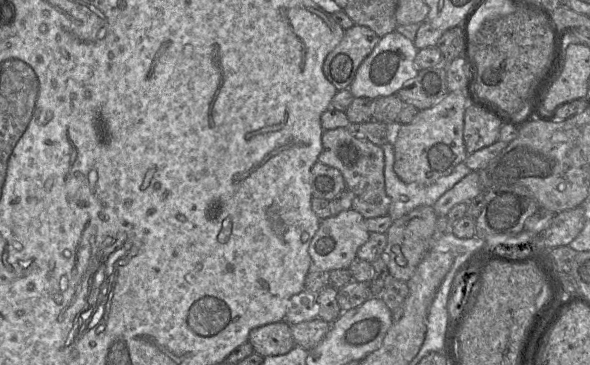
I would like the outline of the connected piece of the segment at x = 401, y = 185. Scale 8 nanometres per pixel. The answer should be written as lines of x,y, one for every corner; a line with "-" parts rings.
387,143
381,146
384,152
385,191
391,199
388,216
394,221
420,206
433,206
435,202
451,189
471,170
464,162
459,163
453,171
439,178
431,185
404,183
394,172
394,147

